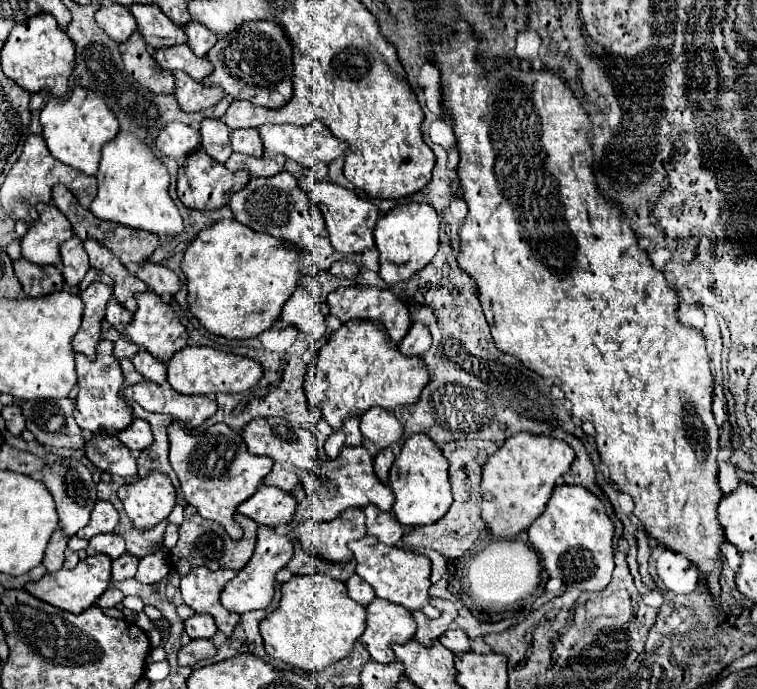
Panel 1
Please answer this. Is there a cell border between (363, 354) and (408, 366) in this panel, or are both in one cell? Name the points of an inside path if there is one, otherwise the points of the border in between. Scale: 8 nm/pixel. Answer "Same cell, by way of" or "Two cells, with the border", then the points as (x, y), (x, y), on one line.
Same cell, by way of (399, 358)

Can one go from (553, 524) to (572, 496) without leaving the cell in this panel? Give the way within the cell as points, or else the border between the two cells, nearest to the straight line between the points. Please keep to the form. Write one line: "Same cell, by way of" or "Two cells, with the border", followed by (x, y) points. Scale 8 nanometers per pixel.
Same cell, by way of (572, 516)

